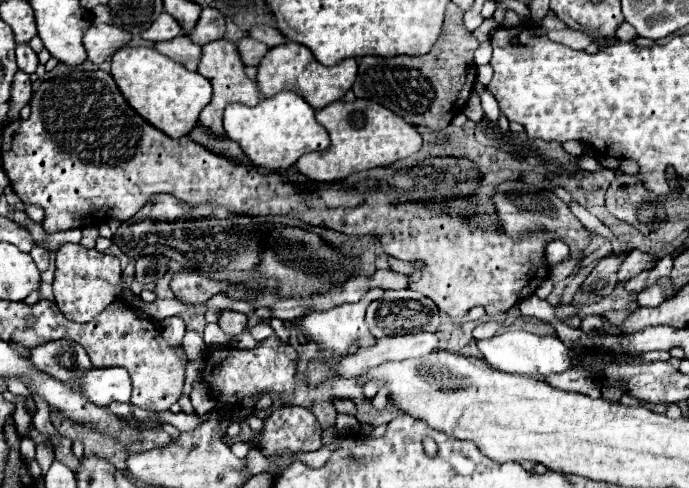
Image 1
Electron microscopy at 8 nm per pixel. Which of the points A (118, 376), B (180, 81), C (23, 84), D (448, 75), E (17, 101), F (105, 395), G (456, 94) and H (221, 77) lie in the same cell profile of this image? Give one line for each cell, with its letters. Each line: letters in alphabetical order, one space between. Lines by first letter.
A F
B
C E
D G
H

